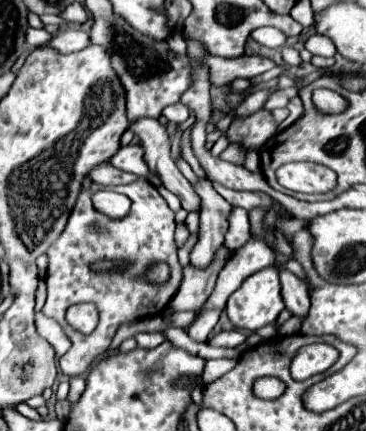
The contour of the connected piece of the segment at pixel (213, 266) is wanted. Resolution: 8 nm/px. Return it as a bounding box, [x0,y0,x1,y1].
[170,245,232,311]

